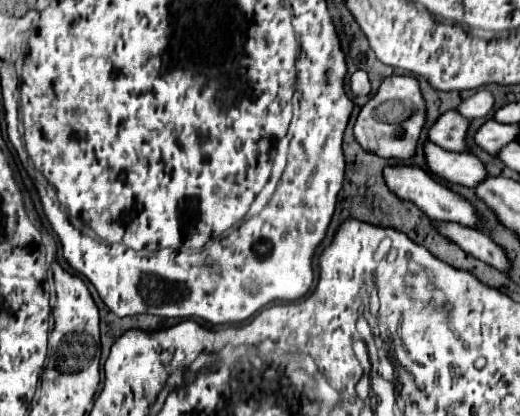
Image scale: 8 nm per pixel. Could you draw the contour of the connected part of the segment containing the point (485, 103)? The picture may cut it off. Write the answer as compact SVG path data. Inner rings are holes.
M481 89L481 91L477 91L475 95L471 95L469 99L465 99L459 107L457 107L457 111L461 113L461 115L465 115L467 119L477 119L477 117L485 117L491 109L493 109L493 95L489 93L489 91L485 91L485 89Z

